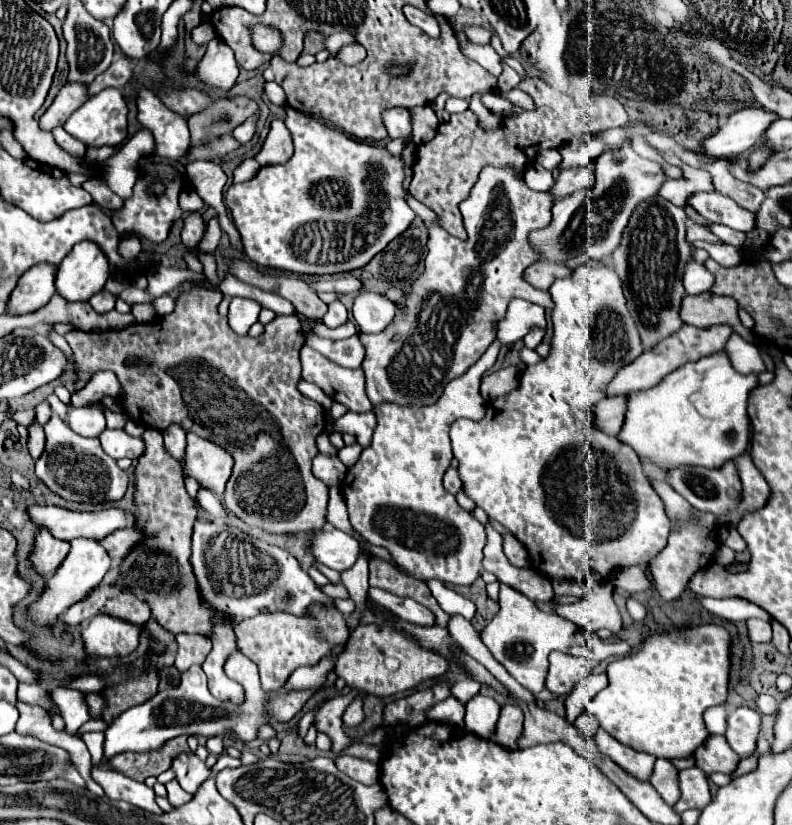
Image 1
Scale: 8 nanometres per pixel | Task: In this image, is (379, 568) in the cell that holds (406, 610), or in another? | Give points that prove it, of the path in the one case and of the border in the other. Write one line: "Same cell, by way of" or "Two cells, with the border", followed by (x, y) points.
Two cells, with the border (370, 586), (386, 590), (388, 593), (396, 594), (401, 598), (416, 600), (419, 604), (426, 606), (433, 612), (437, 624)

